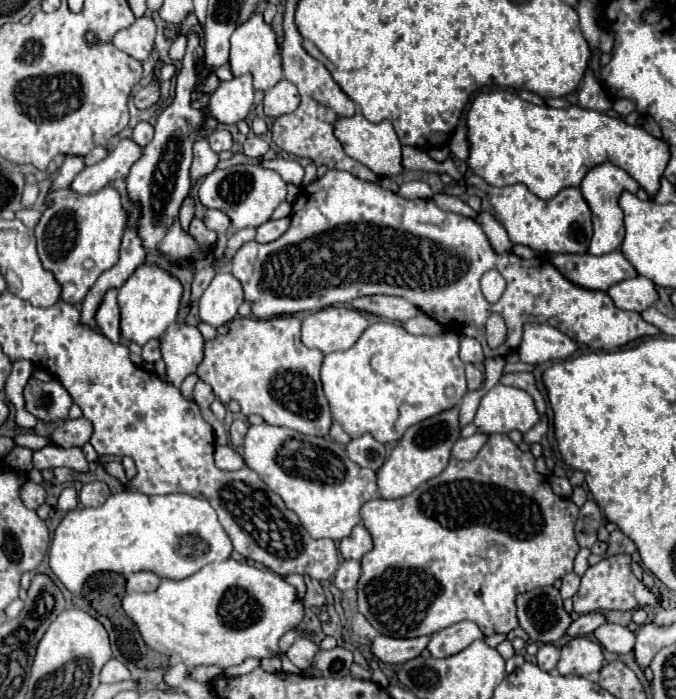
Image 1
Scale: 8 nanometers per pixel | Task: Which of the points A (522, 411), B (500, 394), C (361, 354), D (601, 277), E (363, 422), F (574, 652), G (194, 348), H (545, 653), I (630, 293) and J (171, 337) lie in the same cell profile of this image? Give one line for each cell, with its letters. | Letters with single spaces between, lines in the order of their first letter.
A B
C E
D
F
G J
H
I

